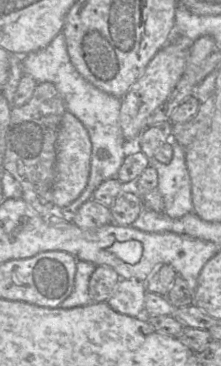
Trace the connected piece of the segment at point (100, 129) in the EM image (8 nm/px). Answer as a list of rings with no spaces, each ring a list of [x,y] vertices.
[[[61,31],[48,46],[22,57],[24,74],[31,75],[38,83],[51,82],[60,92],[66,109],[73,113],[86,127],[92,144],[90,173],[85,190],[72,203],[62,209],[61,215],[67,222],[72,222],[78,209],[92,199],[93,192],[104,181],[116,178],[124,161],[124,137],[120,126],[121,99],[110,95],[88,82],[73,66],[68,51],[66,38]]]

